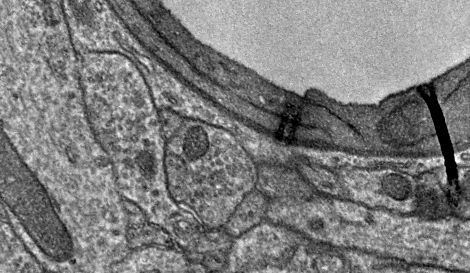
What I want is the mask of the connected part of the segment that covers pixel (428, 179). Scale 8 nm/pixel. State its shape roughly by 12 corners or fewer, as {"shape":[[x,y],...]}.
{"shape":[[431,171],[415,178],[417,214],[427,219],[454,215]]}

